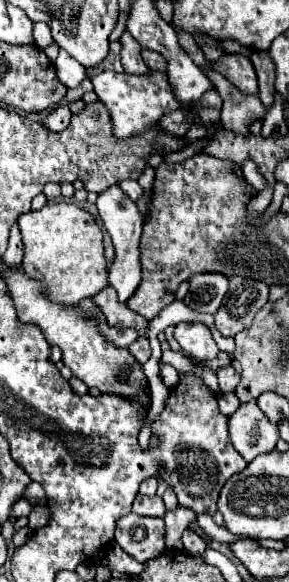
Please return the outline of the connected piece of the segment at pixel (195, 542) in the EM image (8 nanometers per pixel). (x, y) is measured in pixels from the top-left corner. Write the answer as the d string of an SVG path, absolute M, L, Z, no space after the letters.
M189 528L183 532L181 540L183 540L183 548L189 550L189 552L193 552L193 554L199 554L199 552L203 552L207 548L205 540L195 530L189 530Z

